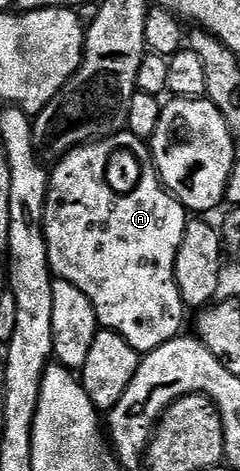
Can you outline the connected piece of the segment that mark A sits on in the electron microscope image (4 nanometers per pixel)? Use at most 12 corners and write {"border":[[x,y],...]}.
{"border":[[127,131],[51,170],[53,274],[142,355],[190,214]]}

